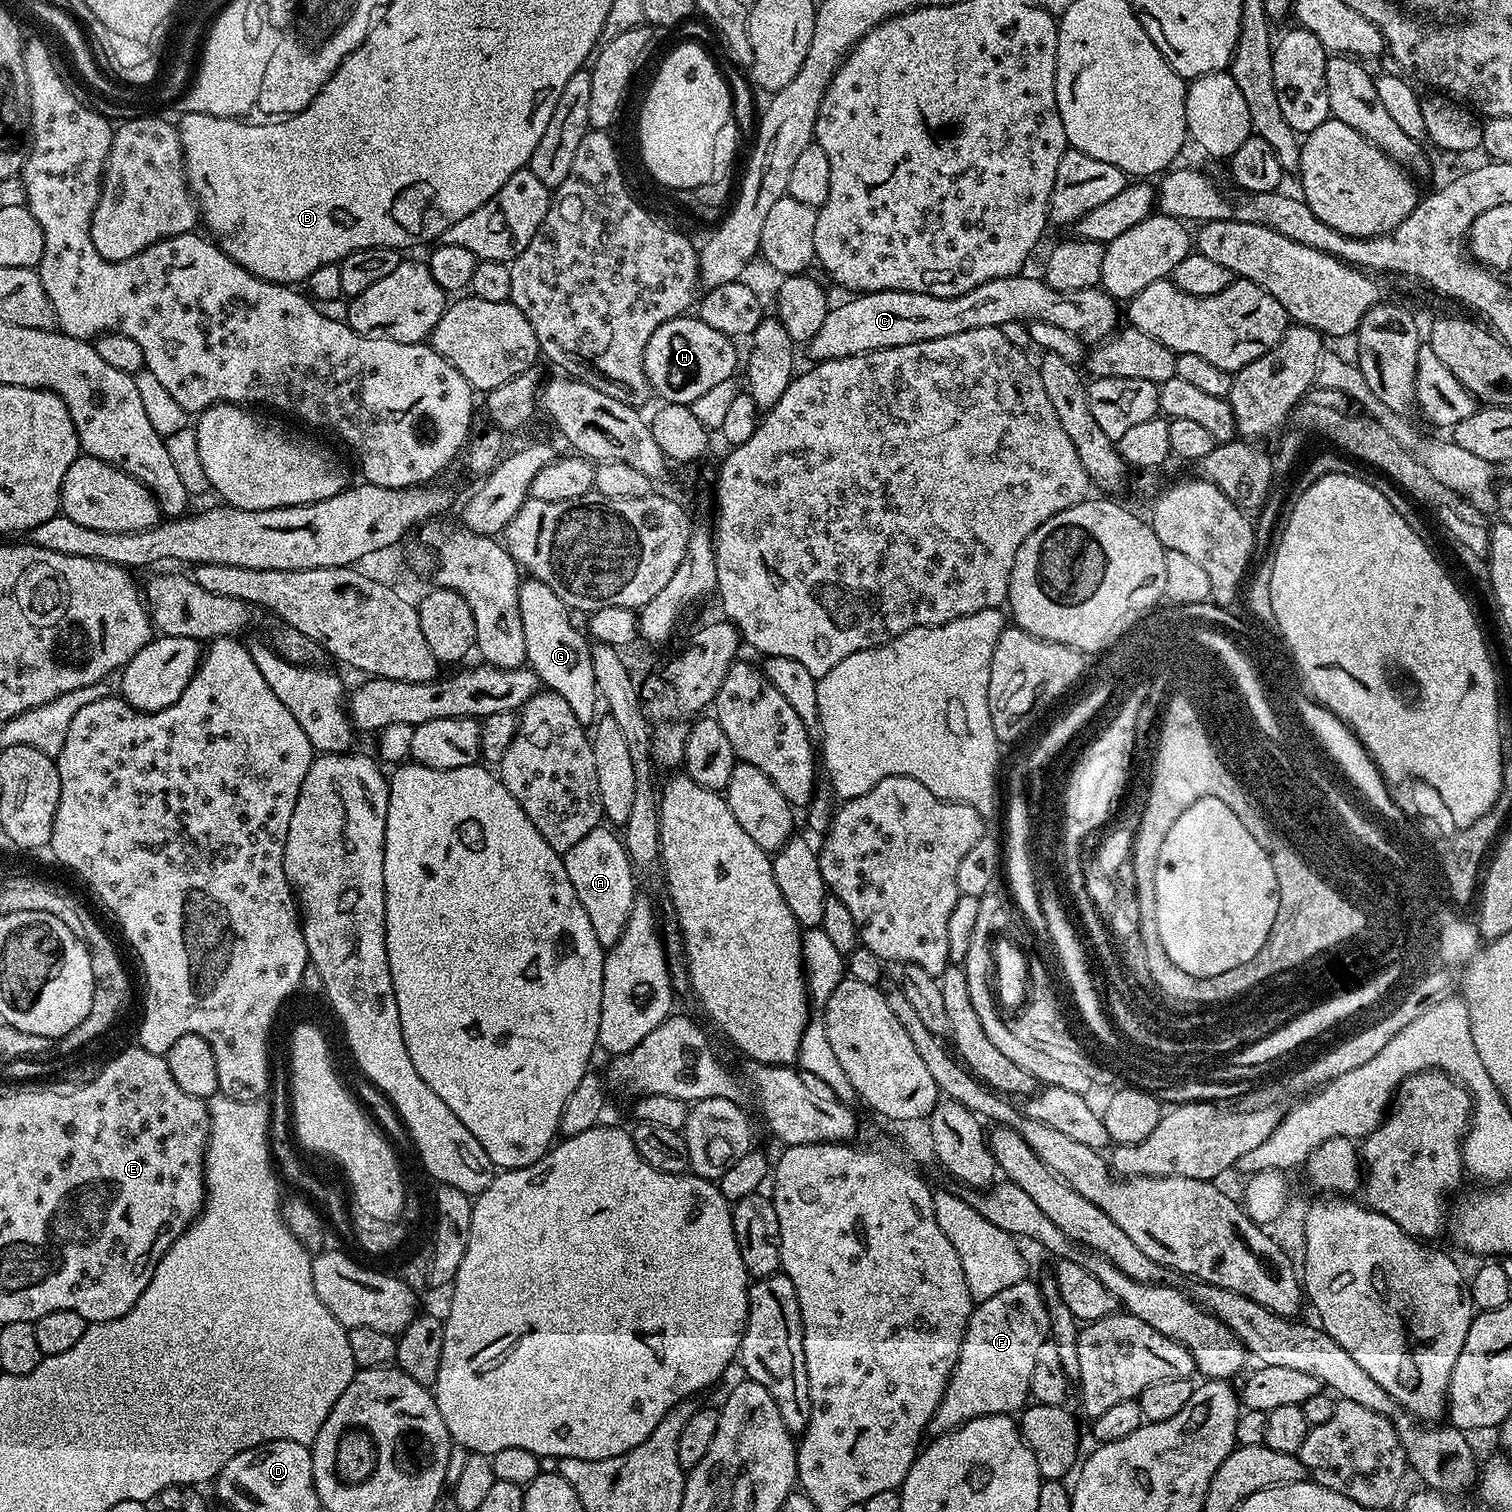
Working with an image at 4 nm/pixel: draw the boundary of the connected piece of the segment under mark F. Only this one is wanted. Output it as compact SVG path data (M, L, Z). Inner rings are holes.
M1025 1278L1014 1286L1006 1286L1006 1290L994 1294L994 1298L981 1300L973 1307L968 1325L964 1328L962 1350L958 1354L956 1365L942 1394L942 1402L930 1425L933 1433L943 1434L952 1431L953 1428L961 1428L974 1418L1016 1414L1029 1403L1032 1390L1030 1377L1034 1374L1034 1361L1038 1350L1050 1336L1045 1297L1044 1292L1040 1293L1038 1285L1031 1284L1031 1279Z

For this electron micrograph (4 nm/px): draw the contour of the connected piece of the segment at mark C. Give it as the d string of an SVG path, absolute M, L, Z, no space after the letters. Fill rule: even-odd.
M1017 274L1006 278L994 278L990 282L982 282L974 290L970 290L961 296L950 298L938 298L934 294L922 294L921 292L899 292L898 290L886 290L885 292L870 292L856 294L845 304L829 307L826 314L826 322L822 322L818 334L807 341L806 348L813 357L813 361L837 360L847 356L860 356L863 352L873 352L883 348L894 346L910 346L914 342L926 342L934 338L950 338L950 334L962 334L966 330L978 330L979 328L1000 328L1008 326L1011 320L1024 320L1031 322L1041 320L1050 322L1054 326L1062 326L1062 330L1070 330L1081 341L1104 342L1113 335L1116 328L1117 301L1113 300L1103 288L1087 288L1086 290L1054 290L1043 278L1036 280L1032 276Z

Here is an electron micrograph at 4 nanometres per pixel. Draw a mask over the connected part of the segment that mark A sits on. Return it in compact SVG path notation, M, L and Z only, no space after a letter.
M608 826L590 830L586 838L580 839L575 846L570 846L570 850L562 853L566 875L574 886L574 894L578 894L578 902L582 902L586 909L590 926L594 926L594 935L605 950L612 948L618 938L622 938L630 910L638 899L634 865L623 839L611 831L615 832Z

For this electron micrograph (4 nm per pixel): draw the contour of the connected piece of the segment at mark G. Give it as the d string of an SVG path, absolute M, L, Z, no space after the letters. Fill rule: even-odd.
M531 578L525 579L520 585L520 613L522 614L522 630L526 633L526 664L535 672L541 685L549 692L557 692L562 698L566 698L566 703L570 705L570 710L574 710L574 718L578 718L578 722L585 726L591 725L597 719L598 711L596 712L596 704L598 705L598 693L596 690L596 683L594 682L594 666L592 665L592 649L589 641L586 639L585 633L580 632L572 625L570 609L568 605L562 602L562 598L558 598L558 594L554 594L554 590L550 590L550 586L546 586L546 582L540 582Z

